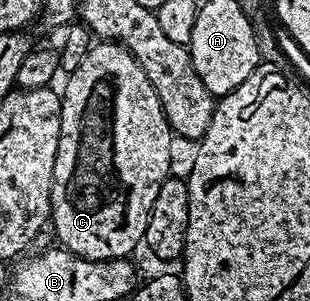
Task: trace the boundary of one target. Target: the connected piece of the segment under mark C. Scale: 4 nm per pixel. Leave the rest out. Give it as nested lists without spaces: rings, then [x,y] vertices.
[[[101,41],[90,48],[89,54],[75,67],[75,71],[68,74],[65,80],[65,93],[60,94],[61,98],[61,130],[59,131],[59,151],[55,155],[55,171],[51,183],[51,230],[58,237],[60,248],[69,250],[76,257],[91,259],[92,261],[113,261],[117,257],[128,258],[129,252],[136,245],[140,246],[145,240],[149,212],[155,203],[155,195],[159,195],[159,187],[171,176],[169,164],[173,161],[173,141],[175,134],[167,123],[165,112],[161,106],[159,95],[155,87],[151,87],[151,79],[143,75],[143,67],[132,57],[123,46],[112,41]]]

